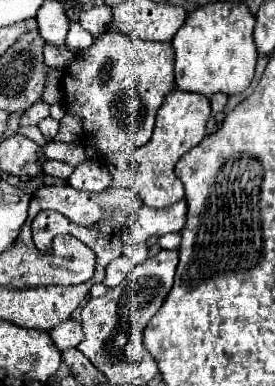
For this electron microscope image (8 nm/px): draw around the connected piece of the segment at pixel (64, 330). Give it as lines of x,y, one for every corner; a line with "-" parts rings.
66,319
60,325
56,325
54,329
50,329
50,337
56,343
56,347
60,351
68,349
68,347
78,347
78,343
82,341
84,333
82,333
82,325
74,319

